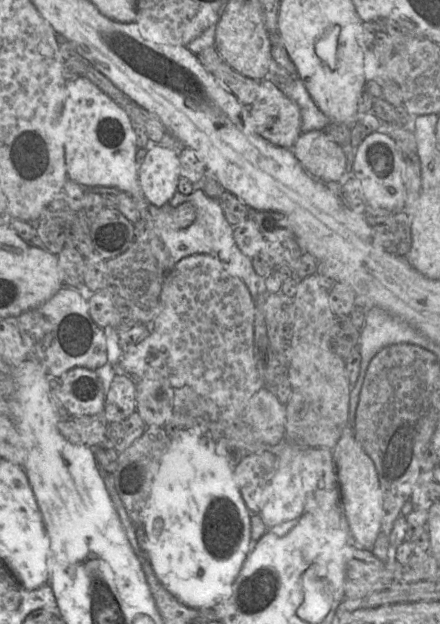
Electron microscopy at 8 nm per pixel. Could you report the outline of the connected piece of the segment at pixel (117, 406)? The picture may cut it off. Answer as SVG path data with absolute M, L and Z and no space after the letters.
M118 373L106 395L104 416L109 423L117 423L136 411L137 382L126 373Z

